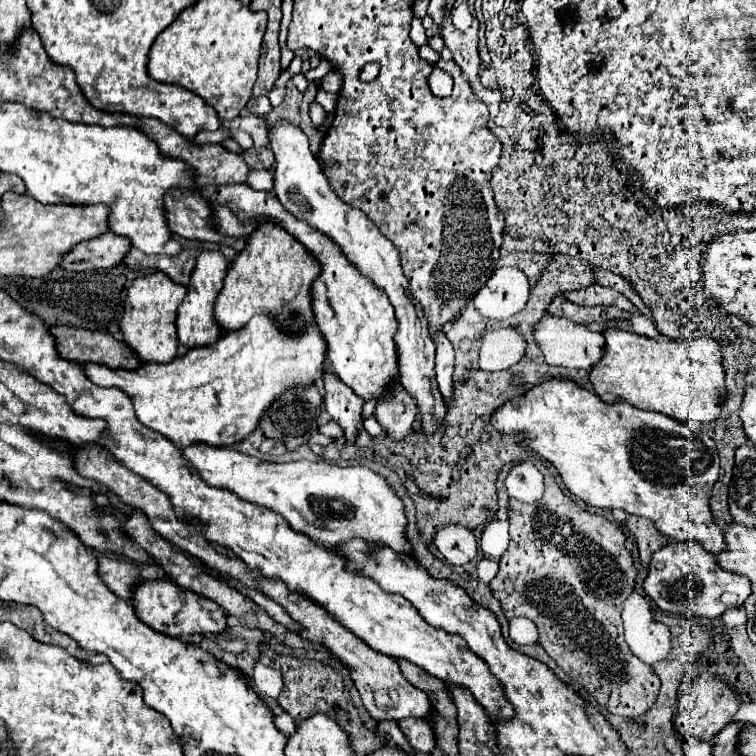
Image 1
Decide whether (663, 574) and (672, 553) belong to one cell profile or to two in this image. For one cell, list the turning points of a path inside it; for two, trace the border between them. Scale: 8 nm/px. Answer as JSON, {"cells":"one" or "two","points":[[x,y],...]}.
{"cells":"one","points":[[670,563]]}

